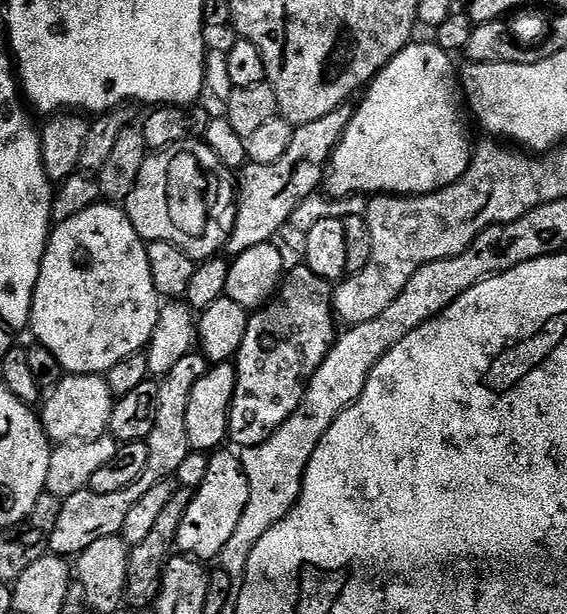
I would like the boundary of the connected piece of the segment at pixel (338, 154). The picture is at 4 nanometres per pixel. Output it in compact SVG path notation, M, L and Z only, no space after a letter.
M410 43L377 77L373 77L366 92L359 98L360 106L355 106L344 138L336 144L328 163L326 189L333 198L350 197L352 194L434 193L454 183L468 170L474 145L468 142L469 118L466 116L466 101L458 84L457 66L452 66L453 58L439 45L416 44Z

